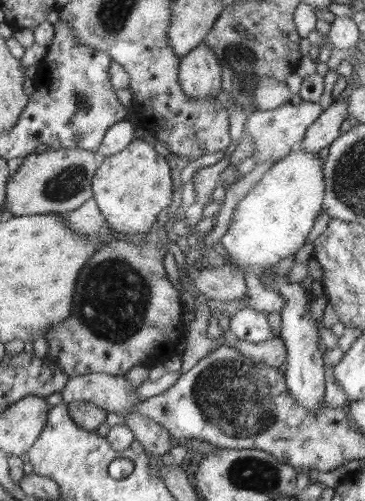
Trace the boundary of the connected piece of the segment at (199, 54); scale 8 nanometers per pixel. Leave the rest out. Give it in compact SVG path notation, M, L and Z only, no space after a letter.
M204 43L179 59L179 79L184 94L194 100L217 99L222 91L222 66Z

